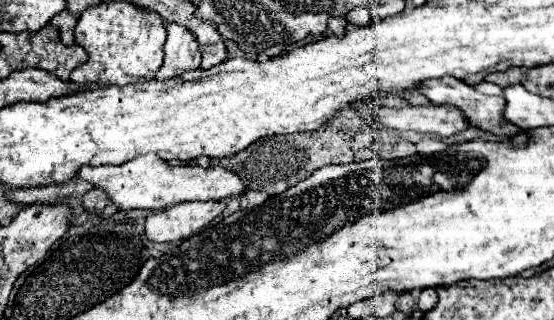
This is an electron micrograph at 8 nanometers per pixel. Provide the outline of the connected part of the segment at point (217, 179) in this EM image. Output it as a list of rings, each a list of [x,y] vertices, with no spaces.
[[[152,154],[138,156],[120,166],[84,166],[78,172],[78,178],[88,180],[96,188],[106,190],[110,200],[120,210],[132,210],[132,208],[160,210],[186,200],[224,200],[246,192],[246,184],[240,180],[240,176],[222,166],[208,166],[208,168],[170,166],[168,162]]]

